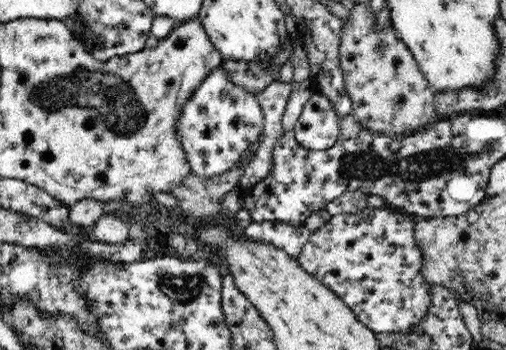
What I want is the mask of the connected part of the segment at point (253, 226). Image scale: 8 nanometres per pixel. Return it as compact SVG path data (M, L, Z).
M251 221L244 224L243 232L249 240L272 244L275 248L284 250L291 258L295 259L301 254L303 246L312 233L305 226L292 227L280 221L261 223Z

